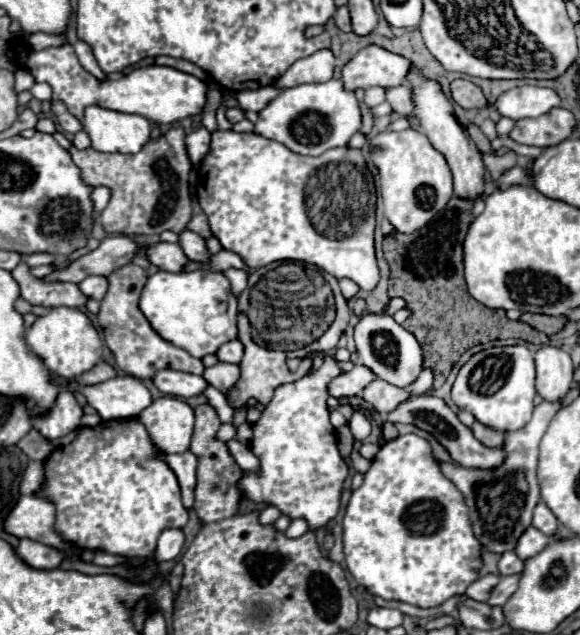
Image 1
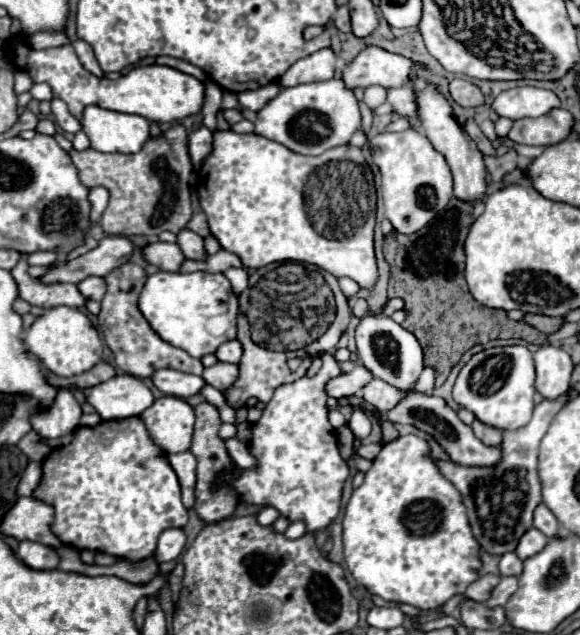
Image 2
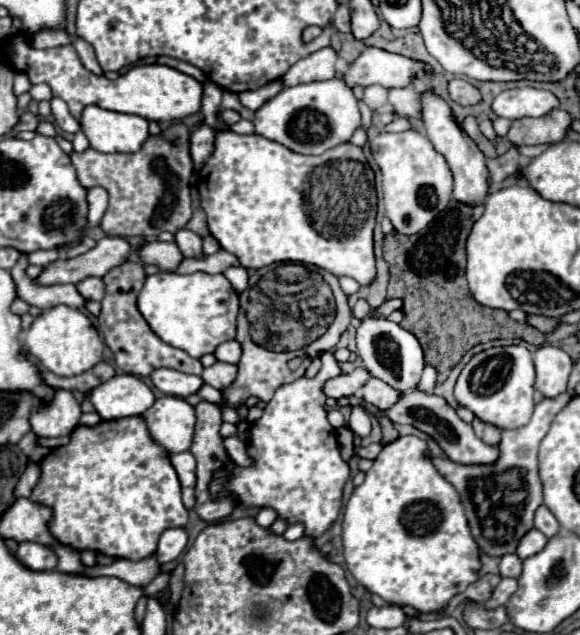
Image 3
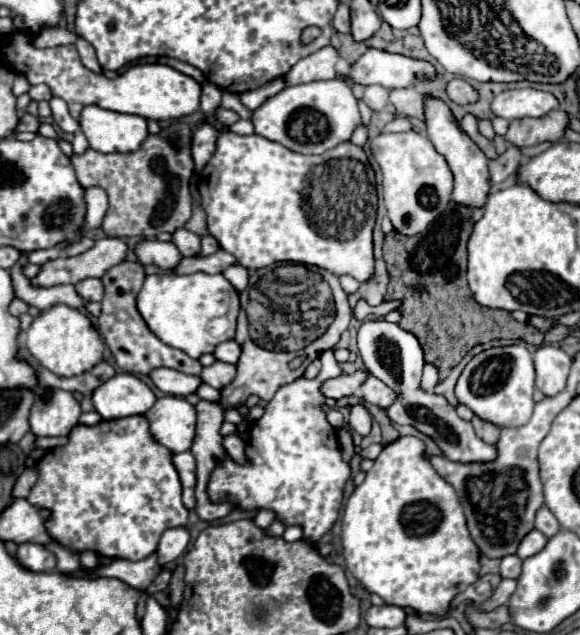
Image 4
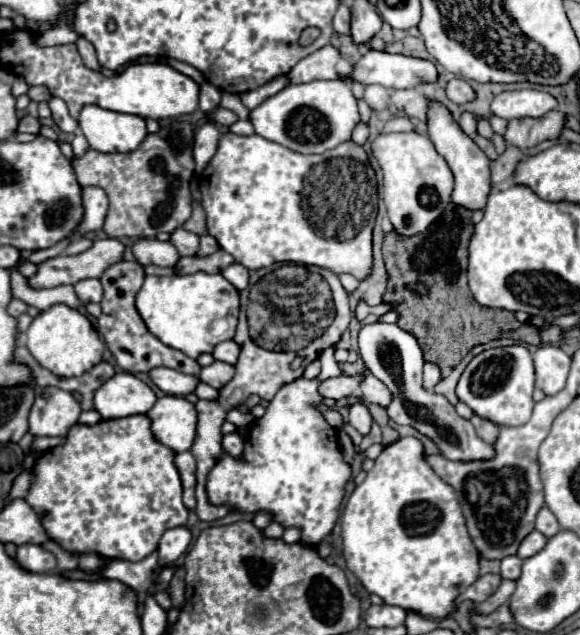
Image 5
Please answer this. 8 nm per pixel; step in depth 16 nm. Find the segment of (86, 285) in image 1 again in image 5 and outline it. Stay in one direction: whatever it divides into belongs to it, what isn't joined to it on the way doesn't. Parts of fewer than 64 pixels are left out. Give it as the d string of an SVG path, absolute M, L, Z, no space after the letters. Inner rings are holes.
M86 278L86 280L80 280L76 286L76 294L80 296L80 300L84 304L88 302L100 302L102 296L104 296L104 290L102 290L102 284L98 278Z

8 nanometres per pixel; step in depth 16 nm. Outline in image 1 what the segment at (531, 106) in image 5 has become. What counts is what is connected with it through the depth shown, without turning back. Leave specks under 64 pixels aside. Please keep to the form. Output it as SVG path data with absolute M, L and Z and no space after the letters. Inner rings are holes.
M520 86L504 92L494 104L502 116L522 120L530 116L542 116L548 110L560 106L560 96L552 88Z

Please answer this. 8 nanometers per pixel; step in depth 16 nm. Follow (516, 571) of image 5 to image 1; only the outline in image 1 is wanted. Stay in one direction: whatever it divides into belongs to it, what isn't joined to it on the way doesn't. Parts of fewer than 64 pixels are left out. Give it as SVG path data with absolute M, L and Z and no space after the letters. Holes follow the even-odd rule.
M504 552L500 562L498 562L498 570L502 576L510 576L510 574L520 574L524 570L524 560L520 560L516 556L516 552Z

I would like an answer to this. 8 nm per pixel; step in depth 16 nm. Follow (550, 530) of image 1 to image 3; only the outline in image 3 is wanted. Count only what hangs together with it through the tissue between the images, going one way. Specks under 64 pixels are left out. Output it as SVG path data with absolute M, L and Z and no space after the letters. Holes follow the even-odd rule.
M542 504L538 510L536 510L536 516L534 516L534 528L538 528L542 534L546 534L548 538L556 536L560 532L560 524L556 520L556 516Z

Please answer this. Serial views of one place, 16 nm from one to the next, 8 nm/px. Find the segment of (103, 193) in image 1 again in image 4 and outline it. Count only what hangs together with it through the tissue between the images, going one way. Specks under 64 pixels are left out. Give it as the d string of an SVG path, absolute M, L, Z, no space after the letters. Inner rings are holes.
M86 188L86 206L88 206L88 214L86 214L86 224L84 230L92 230L92 228L100 228L102 226L102 218L108 210L108 194L104 188Z

